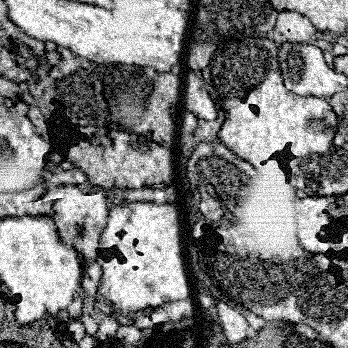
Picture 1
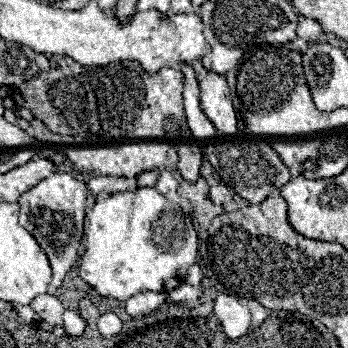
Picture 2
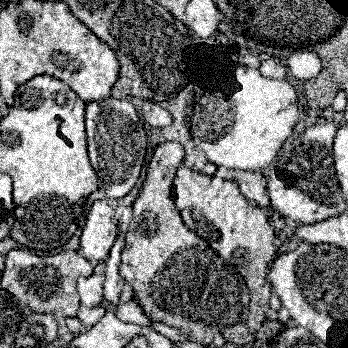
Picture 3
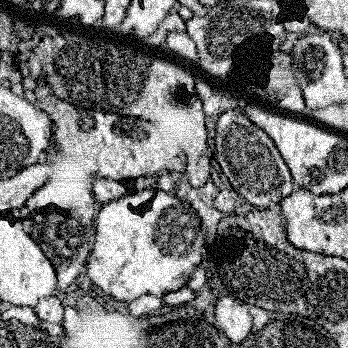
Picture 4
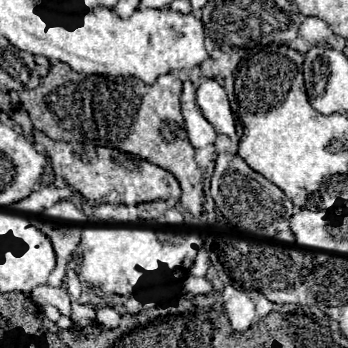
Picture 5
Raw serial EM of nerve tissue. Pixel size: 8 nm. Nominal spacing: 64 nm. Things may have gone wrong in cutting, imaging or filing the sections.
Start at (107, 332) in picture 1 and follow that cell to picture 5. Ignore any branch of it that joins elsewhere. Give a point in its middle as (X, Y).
(82, 315)

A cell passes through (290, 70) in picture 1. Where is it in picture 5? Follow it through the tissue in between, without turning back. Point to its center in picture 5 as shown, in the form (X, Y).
(330, 86)

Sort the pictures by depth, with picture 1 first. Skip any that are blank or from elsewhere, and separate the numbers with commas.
1, 5, 2, 4, 3

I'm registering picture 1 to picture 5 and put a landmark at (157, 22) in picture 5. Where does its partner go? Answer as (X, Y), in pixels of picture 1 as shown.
(166, 11)

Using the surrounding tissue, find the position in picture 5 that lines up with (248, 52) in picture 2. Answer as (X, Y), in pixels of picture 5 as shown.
(246, 54)

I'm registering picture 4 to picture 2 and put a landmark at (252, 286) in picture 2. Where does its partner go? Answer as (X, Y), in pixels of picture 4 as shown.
(257, 290)

